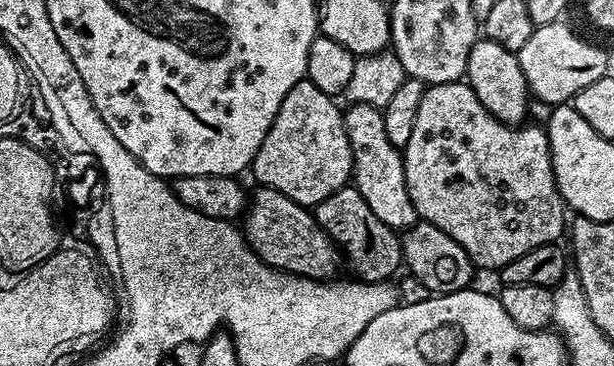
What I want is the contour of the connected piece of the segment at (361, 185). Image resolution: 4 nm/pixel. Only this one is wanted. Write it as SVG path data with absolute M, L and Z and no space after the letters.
M351 104L343 113L343 121L345 134L349 134L349 146L353 154L353 187L361 194L361 198L365 198L365 202L369 202L369 210L373 210L373 214L377 214L377 218L381 218L385 226L396 230L412 228L417 223L417 217L405 182L403 153L393 146L393 142L389 142L385 134L385 118L382 111L368 104Z

